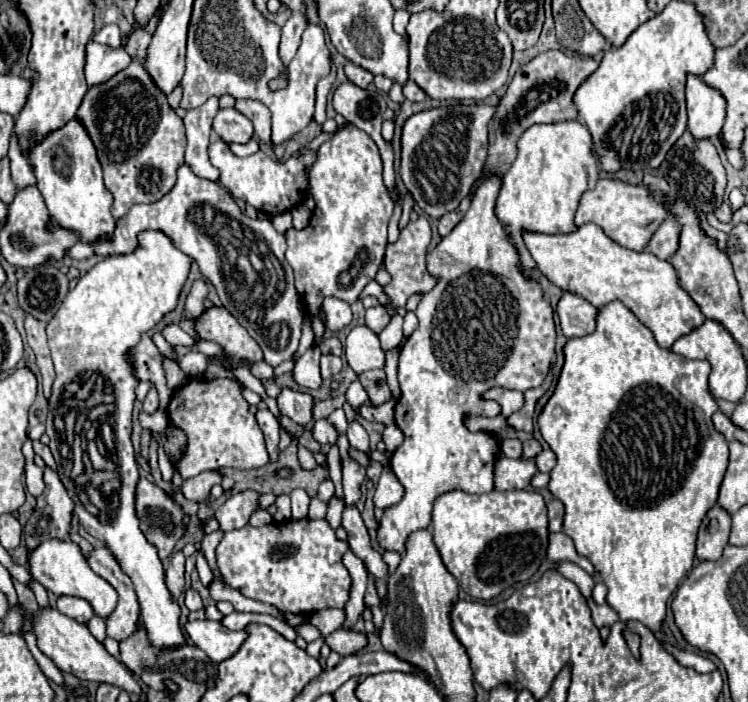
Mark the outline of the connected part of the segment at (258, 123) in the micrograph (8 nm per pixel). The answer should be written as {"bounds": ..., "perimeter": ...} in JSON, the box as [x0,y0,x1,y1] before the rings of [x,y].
{"bounds":[234,100,270,144],"perimeter":[[[236,100],[234,108],[250,118],[254,124],[254,132],[260,136],[260,140],[264,144],[270,144],[270,110],[258,100]]]}

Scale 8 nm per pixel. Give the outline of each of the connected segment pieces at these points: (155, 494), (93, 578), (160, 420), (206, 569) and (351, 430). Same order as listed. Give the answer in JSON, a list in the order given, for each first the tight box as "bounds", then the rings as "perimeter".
[{"bounds":[136,478,182,560],"perimeter":[[[146,478],[136,486],[136,516],[146,540],[156,546],[160,560],[170,556],[174,544],[182,538],[182,508],[174,504],[162,488]]]},{"bounds":[28,540,118,618],"perimeter":[[[46,540],[46,542],[38,544],[36,548],[32,548],[28,552],[28,566],[30,566],[32,578],[36,582],[40,582],[46,590],[50,590],[56,596],[66,594],[66,596],[80,596],[80,598],[88,600],[92,604],[94,612],[100,618],[106,618],[114,610],[114,606],[118,602],[116,590],[104,578],[100,578],[98,574],[94,574],[90,570],[90,566],[86,564],[86,558],[82,556],[80,548],[70,540],[64,540],[64,542]]]},{"bounds":[138,410,168,432],"perimeter":[[[156,410],[154,414],[140,412],[138,418],[140,418],[142,428],[152,430],[152,432],[164,432],[166,426],[168,426],[168,418],[166,418],[166,412],[164,412],[164,410]]]},{"bounds":[196,550,212,586],"perimeter":[[[202,550],[196,552],[196,570],[198,570],[198,574],[200,574],[200,582],[202,582],[204,586],[208,586],[210,580],[212,580],[212,570],[210,570],[210,566],[208,566],[206,556],[204,556]]]},{"bounds":[346,422,370,452],"perimeter":[[[351,422],[348,424],[346,436],[349,440],[350,446],[362,452],[370,452],[366,449],[366,437],[369,437],[365,429],[358,422]]]}]

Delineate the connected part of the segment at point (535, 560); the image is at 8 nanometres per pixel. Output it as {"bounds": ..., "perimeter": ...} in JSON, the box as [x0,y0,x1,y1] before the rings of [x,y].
{"bounds":[432,490,548,600],"perimeter":[[[536,490],[468,494],[444,492],[432,510],[434,544],[460,588],[478,600],[500,596],[514,584],[528,582],[540,568],[548,548],[548,518],[544,498]]]}

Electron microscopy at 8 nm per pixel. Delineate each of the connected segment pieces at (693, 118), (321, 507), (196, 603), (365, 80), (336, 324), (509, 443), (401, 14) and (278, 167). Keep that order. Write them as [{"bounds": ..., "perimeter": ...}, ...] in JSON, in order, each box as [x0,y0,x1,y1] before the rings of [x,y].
[{"bounds":[686,76,726,140],"perimeter":[[[688,76],[686,82],[688,132],[696,140],[718,140],[726,118],[726,102],[718,90],[704,84],[700,76]]]},{"bounds":[308,498,326,520],"perimeter":[[[312,498],[308,518],[312,518],[312,520],[320,520],[320,518],[324,518],[324,516],[326,516],[326,504],[324,504],[322,500],[318,500],[318,498]]]},{"bounds":[184,588,204,610],"perimeter":[[[192,588],[186,590],[184,602],[186,602],[186,608],[188,608],[188,610],[202,610],[202,608],[204,608],[204,606],[202,606],[202,600],[200,600],[200,594],[198,594],[196,590],[192,590]]]},{"bounds":[344,62,374,88],"perimeter":[[[346,62],[346,64],[344,64],[344,72],[346,72],[348,80],[350,80],[352,84],[356,84],[358,88],[368,88],[368,86],[372,84],[372,78],[374,78],[372,72],[368,72],[368,70],[352,64],[352,62]]]},{"bounds":[324,298,352,334],"perimeter":[[[326,298],[324,300],[324,314],[326,314],[326,328],[332,334],[346,328],[352,322],[350,304],[346,304],[338,298]]]},{"bounds":[502,440,522,458],"perimeter":[[[504,440],[502,452],[508,458],[522,458],[522,442],[520,440]]]},{"bounds":[394,10,410,40],"perimeter":[[[398,10],[396,16],[394,16],[394,30],[406,40],[408,34],[406,34],[406,26],[408,26],[408,20],[410,20],[410,14],[406,10]]]},{"bounds":[208,140,316,216],"perimeter":[[[216,140],[208,148],[210,164],[220,170],[220,184],[238,200],[244,200],[246,204],[252,204],[256,210],[264,210],[268,216],[288,212],[292,206],[298,206],[308,188],[308,172],[312,164],[316,162],[316,152],[308,148],[296,150],[286,162],[272,160],[262,150],[256,154],[250,154],[246,158],[238,158],[230,152],[228,144],[224,140]]]}]

